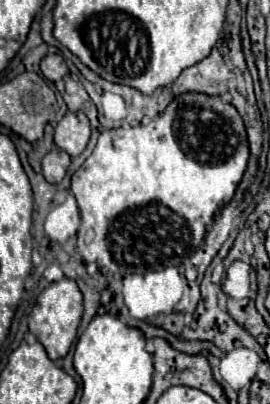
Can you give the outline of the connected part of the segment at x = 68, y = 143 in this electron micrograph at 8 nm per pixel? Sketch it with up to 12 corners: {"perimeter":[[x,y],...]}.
{"perimeter":[[66,112],[54,142],[70,156],[82,154],[90,140],[84,112]]}

